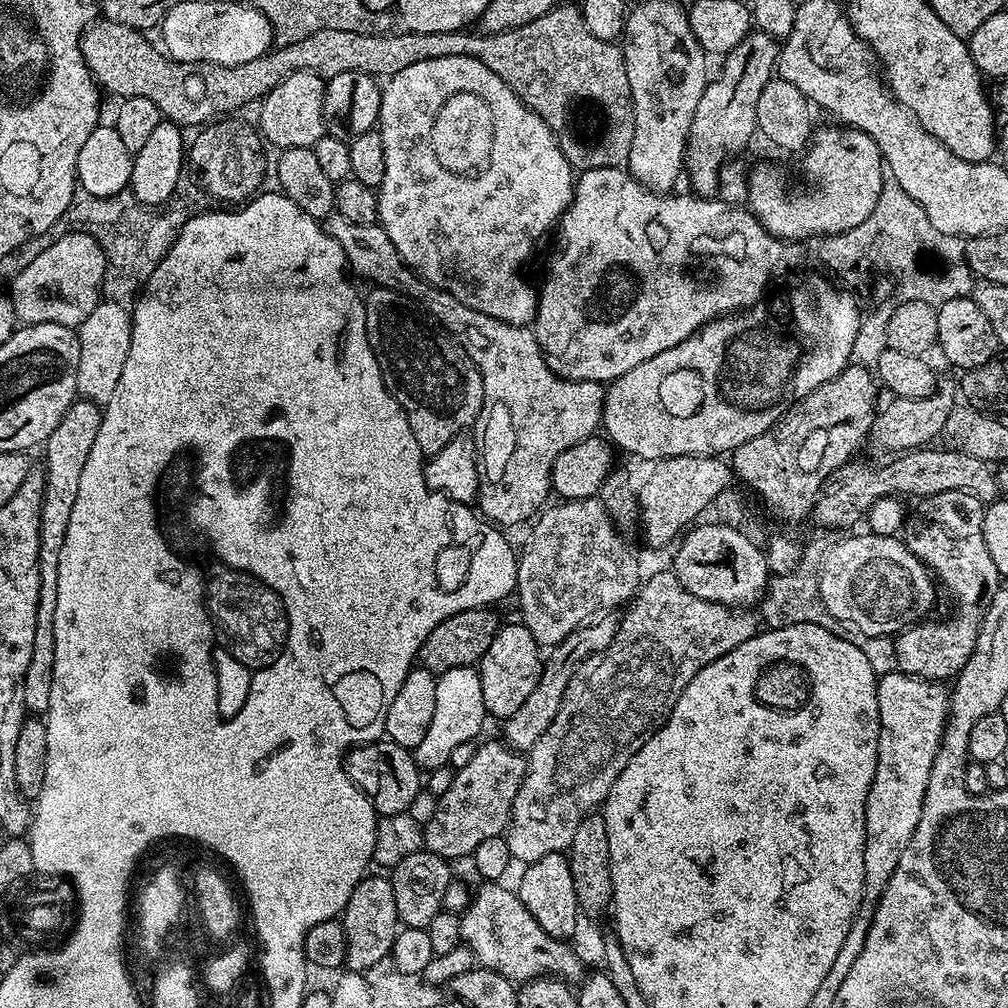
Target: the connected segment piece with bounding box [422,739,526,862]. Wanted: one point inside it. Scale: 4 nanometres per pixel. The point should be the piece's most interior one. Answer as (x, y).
(478, 804)

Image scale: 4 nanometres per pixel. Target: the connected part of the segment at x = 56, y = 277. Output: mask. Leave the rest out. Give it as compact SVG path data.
M71 230L54 242L54 246L42 250L34 262L11 277L10 299L21 325L54 322L58 326L79 329L90 314L102 303L103 276L108 269L102 246L89 232Z

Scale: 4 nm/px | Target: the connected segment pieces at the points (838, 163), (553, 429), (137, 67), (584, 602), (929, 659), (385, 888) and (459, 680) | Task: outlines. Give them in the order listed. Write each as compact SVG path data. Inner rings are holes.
M817 127L812 133L807 153L812 192L803 192L800 188L788 192L783 174L768 164L758 165L749 174L747 207L770 235L789 242L804 242L807 236L838 235L870 218L882 191L884 161L870 134L857 128L835 127Z
M334 210L322 221L322 227L324 233L334 238L334 242L338 242L338 246L344 251L344 259L353 277L361 276L362 279L369 280L369 285L372 286L392 288L413 305L421 309L428 308L427 315L475 362L484 383L482 410L474 425L474 439L480 458L479 515L497 526L520 524L528 519L531 521L549 503L552 467L558 454L582 442L601 427L604 419L605 385L598 380L573 382L555 376L544 361L544 353L540 351L540 343L531 327L507 324L498 318L490 318L490 314L482 314L482 310L474 310L464 302L458 302L458 298L454 298L445 288L423 280L398 254L398 250L394 250L390 234L386 234L379 223L350 222L350 218L342 218L342 214Z
M557 3L555 8L542 14L542 18L534 18L505 32L489 32L479 34L480 36L471 36L471 31L468 30L442 34L418 34L407 30L398 32L371 36L350 34L350 30L318 30L310 38L302 38L302 42L275 47L265 56L254 58L254 62L246 62L242 66L183 64L170 59L167 54L152 52L151 42L139 29L111 22L102 16L85 28L80 39L80 49L89 72L103 91L108 90L119 99L150 98L150 102L158 106L161 117L181 126L204 126L217 118L239 113L236 112L239 108L252 103L255 105L263 100L265 94L274 90L280 80L295 72L313 72L325 78L343 72L361 72L367 76L387 78L398 74L398 70L406 70L406 66L414 66L414 62L430 62L430 58L447 56L472 56L490 66L490 70L494 70L494 74L498 74L498 78L502 78L502 82L506 82L506 86L514 90L516 97L527 108L537 112L546 126L550 126L556 141L560 143L562 154L566 154L573 169L619 168L627 165L630 146L634 142L634 110L630 82L626 78L624 54L619 43L599 40L594 38L594 34L590 34L590 30L586 30L584 17L575 3Z
M599 498L590 500L565 500L545 507L535 517L531 525L532 537L524 552L518 556L518 578L516 579L515 599L520 599L522 623L534 634L541 646L560 644L574 630L589 623L601 614L611 613L612 608L627 605L635 597L641 583L640 568L636 556L628 549L622 533L608 516Z
M943 492L933 496L923 497L916 509L907 513L903 523L902 539L909 550L920 559L929 572L941 585L948 587L956 609L949 620L925 619L917 622L911 628L905 628L895 637L897 652L896 667L908 676L916 676L920 680L934 680L937 682L951 681L963 668L970 658L980 633L980 623L984 620L984 609L992 601L994 594L1000 588L1001 575L998 566L994 566L994 558L990 558L990 550L986 550L984 537L984 509L977 496L962 494L961 492Z
M372 875L360 880L340 916L347 940L345 967L356 971L353 972L356 974L365 973L375 962L391 953L394 938L400 928L391 879L385 875ZM378 888L381 890L380 894L377 892Z
M458 666L454 670L446 670L436 676L434 690L434 718L430 718L430 726L426 726L426 735L414 750L416 764L421 770L445 767L448 759L463 744L468 744L484 728L486 713L482 702L482 682L479 671L475 667Z

